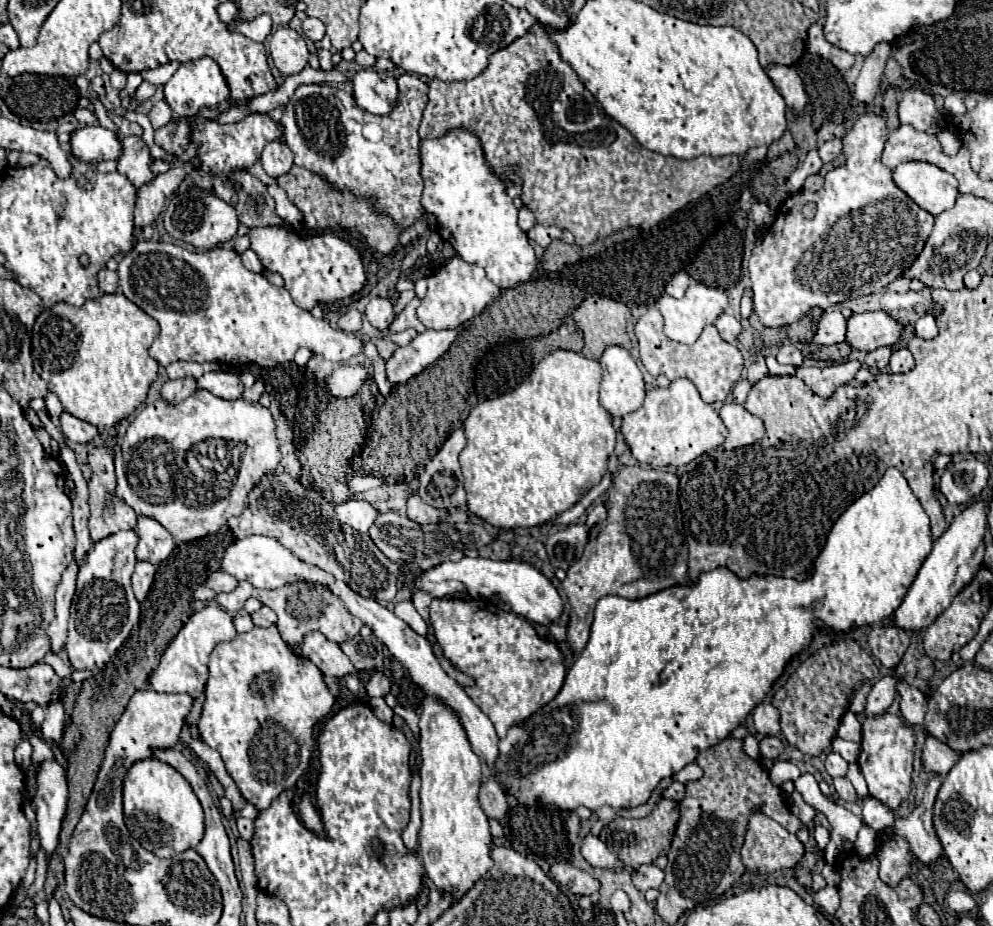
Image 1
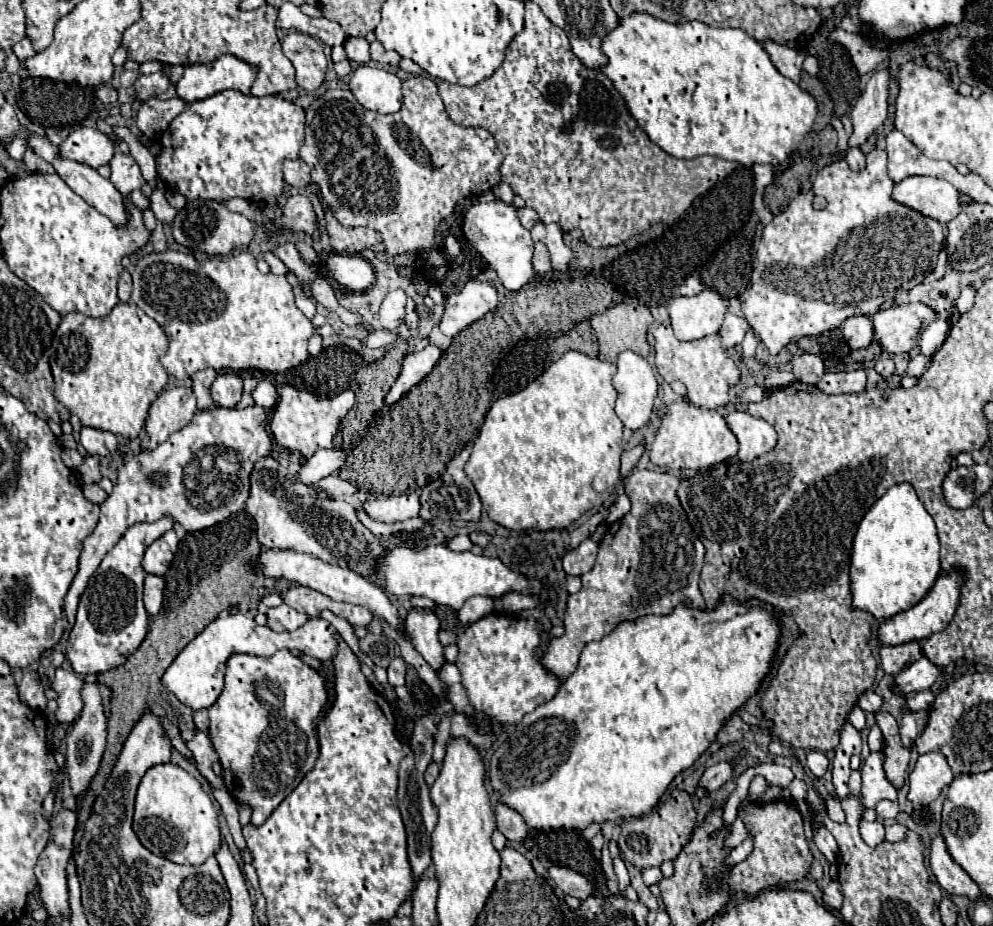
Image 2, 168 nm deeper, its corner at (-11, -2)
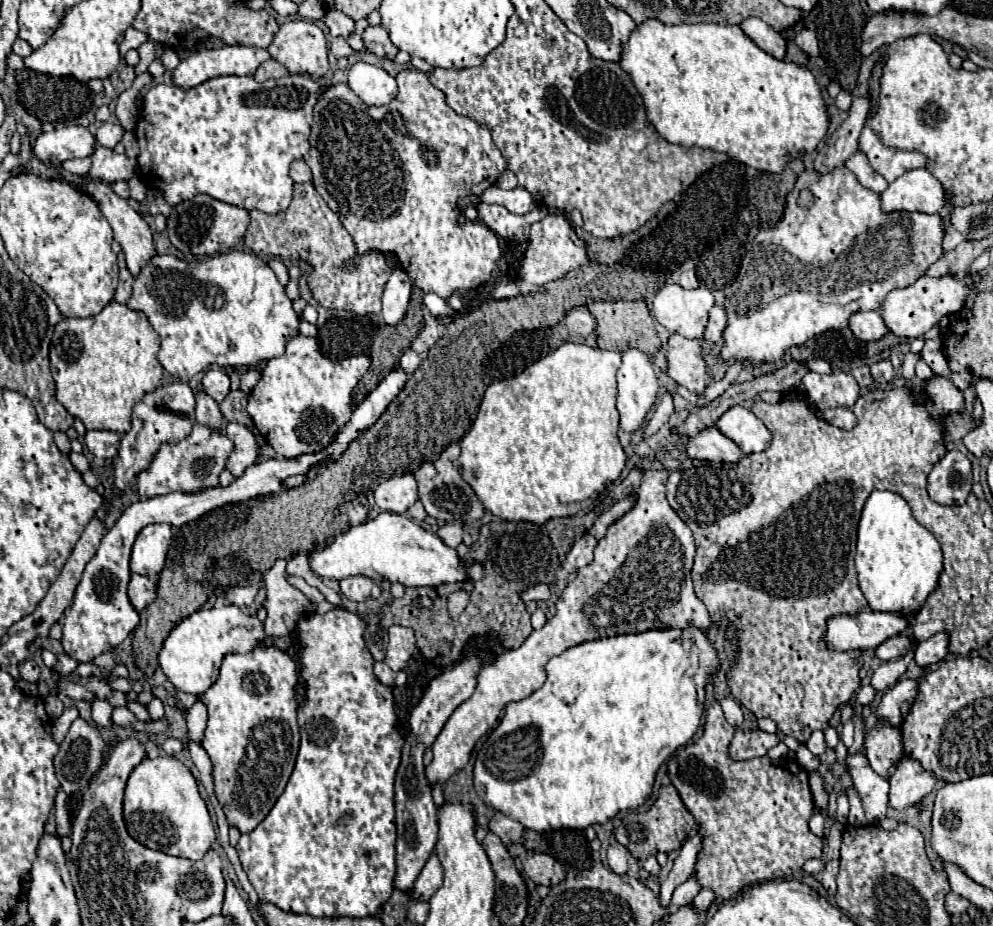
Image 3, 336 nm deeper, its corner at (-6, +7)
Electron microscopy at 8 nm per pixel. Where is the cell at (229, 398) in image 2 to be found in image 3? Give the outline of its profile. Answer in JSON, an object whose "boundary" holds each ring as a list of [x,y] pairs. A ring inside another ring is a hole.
{"boundary":[[[210,369],[202,377],[202,387],[216,403],[220,403],[230,391],[230,379],[222,369]]]}

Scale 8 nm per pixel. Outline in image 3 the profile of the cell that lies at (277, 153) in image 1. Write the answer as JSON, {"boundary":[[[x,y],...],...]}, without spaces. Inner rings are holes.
{"boundary":[[[300,159],[300,161],[294,161],[290,165],[290,177],[296,181],[296,183],[308,183],[312,181],[312,173],[310,173],[310,167]]]}

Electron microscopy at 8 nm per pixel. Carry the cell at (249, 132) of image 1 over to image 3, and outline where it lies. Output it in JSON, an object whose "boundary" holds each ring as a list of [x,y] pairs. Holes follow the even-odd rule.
{"boundary":[[[294,75],[282,79],[268,79],[258,83],[254,77],[214,77],[198,87],[182,89],[176,85],[154,85],[142,97],[140,117],[136,125],[136,139],[140,145],[138,169],[140,179],[150,189],[162,191],[168,205],[178,205],[200,193],[218,201],[242,207],[246,211],[262,211],[276,215],[286,211],[292,201],[294,181],[288,175],[290,163],[302,159],[310,149],[310,127],[316,99],[324,93],[318,79],[300,75],[300,83]]]}

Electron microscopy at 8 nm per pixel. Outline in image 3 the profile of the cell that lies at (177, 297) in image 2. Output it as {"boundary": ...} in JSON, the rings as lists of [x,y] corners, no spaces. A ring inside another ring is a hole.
{"boundary":[[[230,251],[196,261],[182,261],[174,255],[156,255],[134,279],[134,293],[128,307],[132,311],[142,311],[148,317],[162,341],[158,361],[180,381],[188,381],[208,365],[258,365],[264,359],[278,357],[284,353],[286,341],[298,333],[298,315],[292,309],[292,301],[268,263],[252,251]]]}

